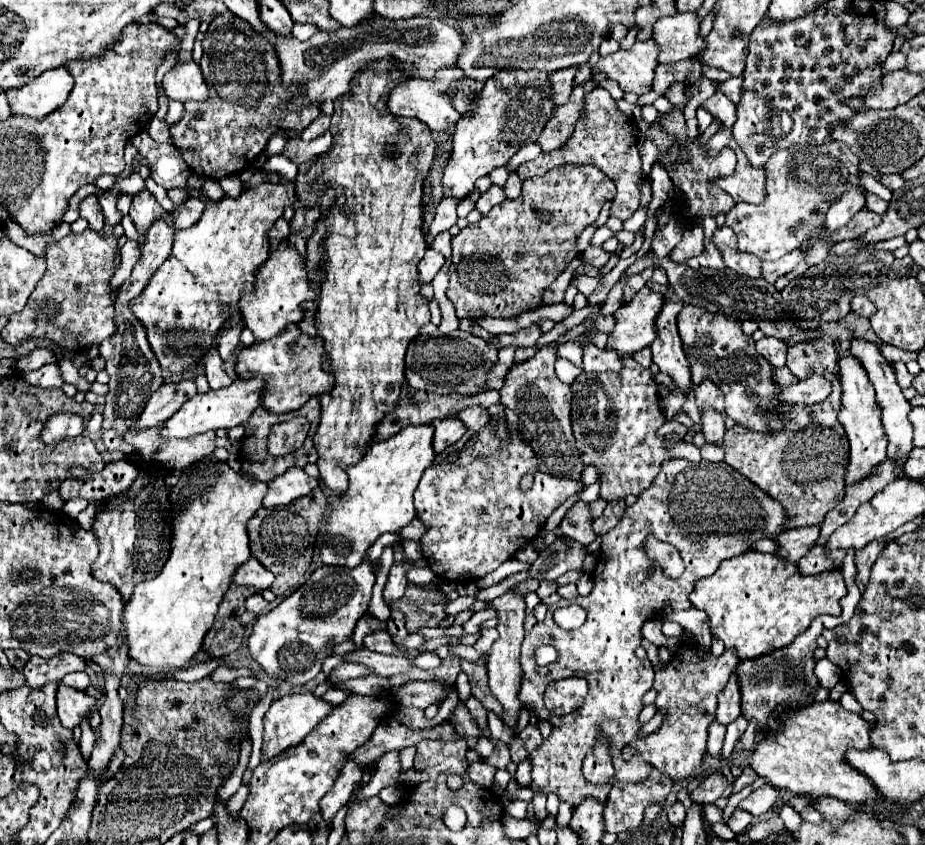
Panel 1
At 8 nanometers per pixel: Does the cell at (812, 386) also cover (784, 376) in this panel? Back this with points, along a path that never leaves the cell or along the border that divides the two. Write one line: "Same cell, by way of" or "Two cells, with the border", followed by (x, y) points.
Two cells, with the border (784, 388), (790, 387), (791, 385), (796, 385), (797, 383), (800, 383), (802, 380)

